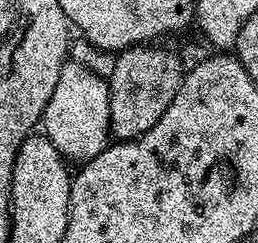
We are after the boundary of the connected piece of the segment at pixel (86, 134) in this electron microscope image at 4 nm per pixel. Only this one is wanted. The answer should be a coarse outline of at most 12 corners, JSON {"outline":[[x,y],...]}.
{"outline":[[66,62],[43,135],[66,161],[111,143],[109,85]]}

